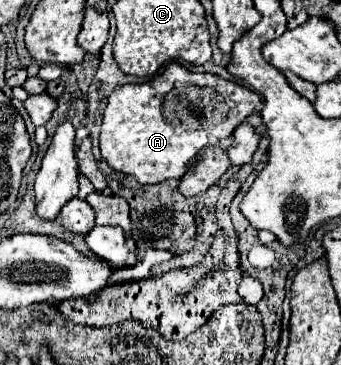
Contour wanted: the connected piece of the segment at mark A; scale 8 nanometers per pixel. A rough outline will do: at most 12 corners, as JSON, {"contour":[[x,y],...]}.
{"contour":[[178,63],[116,87],[104,161],[180,179],[254,111],[256,91]]}

